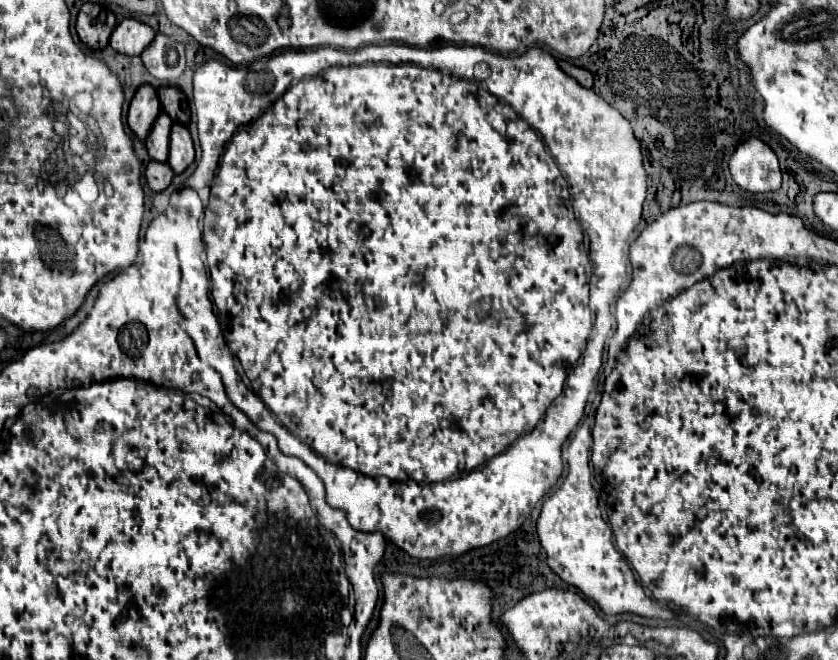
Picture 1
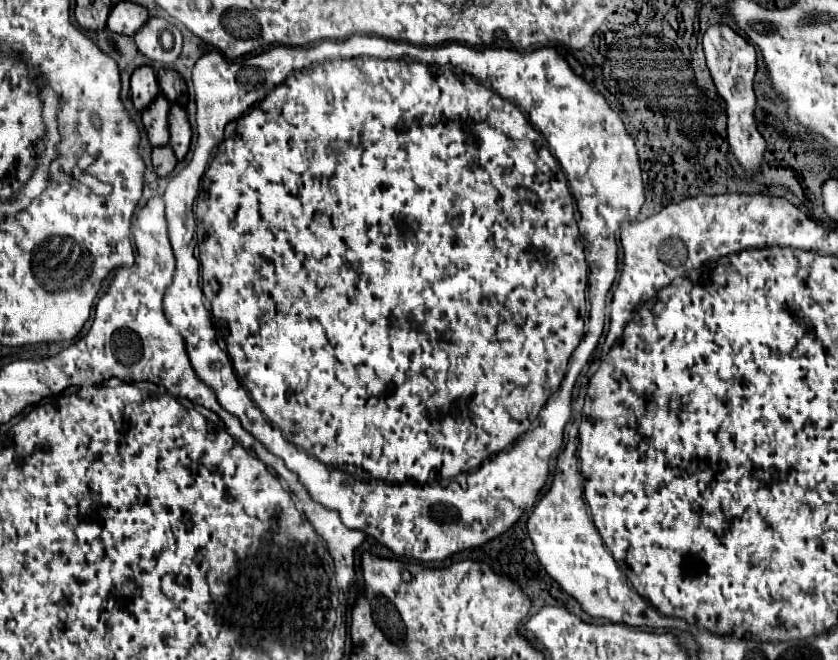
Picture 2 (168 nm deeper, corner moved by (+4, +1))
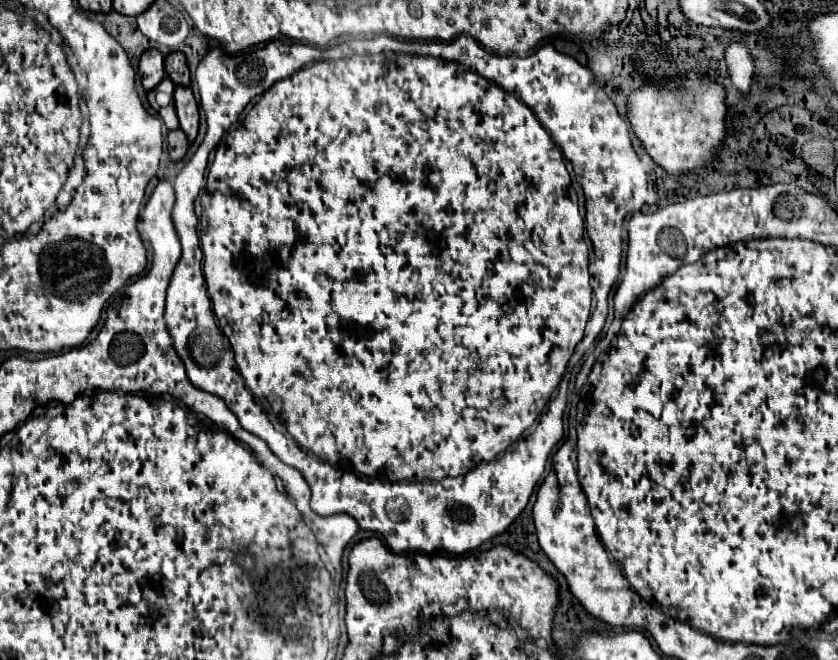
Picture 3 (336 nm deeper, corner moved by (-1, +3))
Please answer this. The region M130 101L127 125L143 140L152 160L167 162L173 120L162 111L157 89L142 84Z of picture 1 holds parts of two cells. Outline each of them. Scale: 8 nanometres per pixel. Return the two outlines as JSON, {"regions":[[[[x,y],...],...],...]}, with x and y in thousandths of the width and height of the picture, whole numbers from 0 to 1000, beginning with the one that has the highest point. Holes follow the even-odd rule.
{"regions":[[[[169,127],[155,153],[152,189],[167,211],[173,214],[183,185],[193,170],[187,135],[178,127]]],[[[193,168],[173,209],[173,221],[181,242],[199,245],[204,192],[206,182]]]]}

